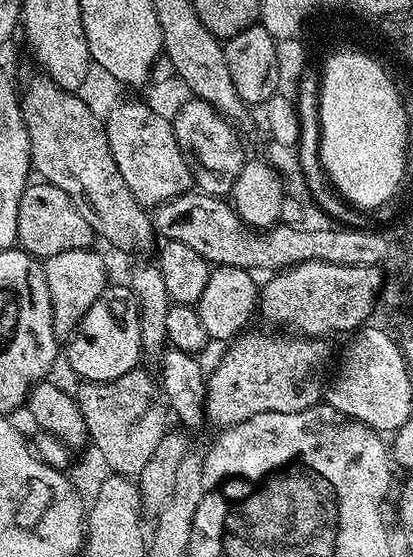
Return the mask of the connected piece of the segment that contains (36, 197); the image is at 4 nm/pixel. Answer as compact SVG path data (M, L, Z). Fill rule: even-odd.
M43 180L33 181L24 187L22 200L18 200L18 228L16 240L19 249L33 258L45 259L58 256L58 252L87 250L93 245L94 235L86 216L74 208L74 200L54 184Z

